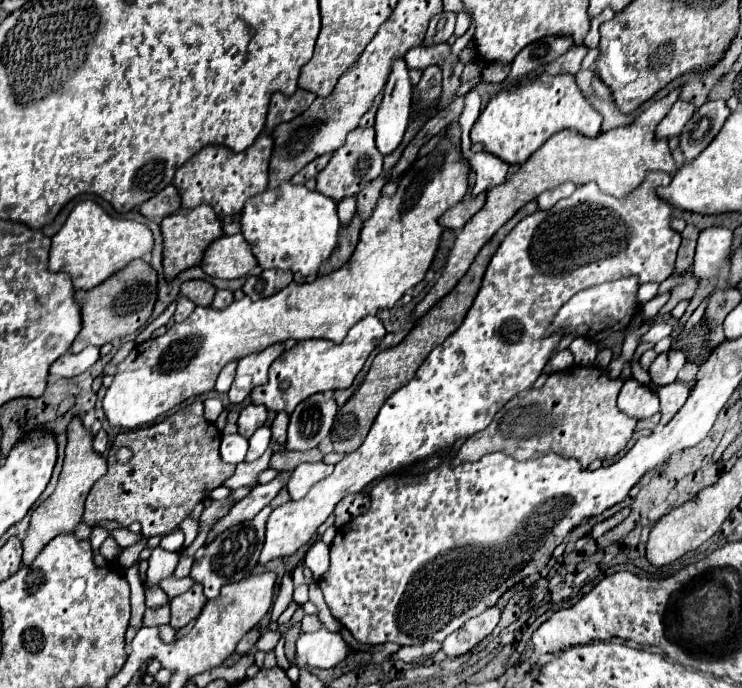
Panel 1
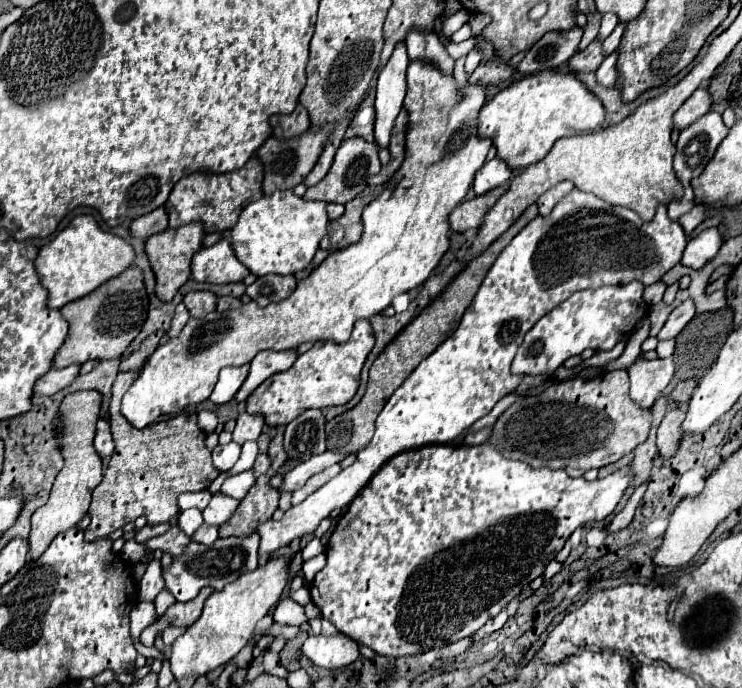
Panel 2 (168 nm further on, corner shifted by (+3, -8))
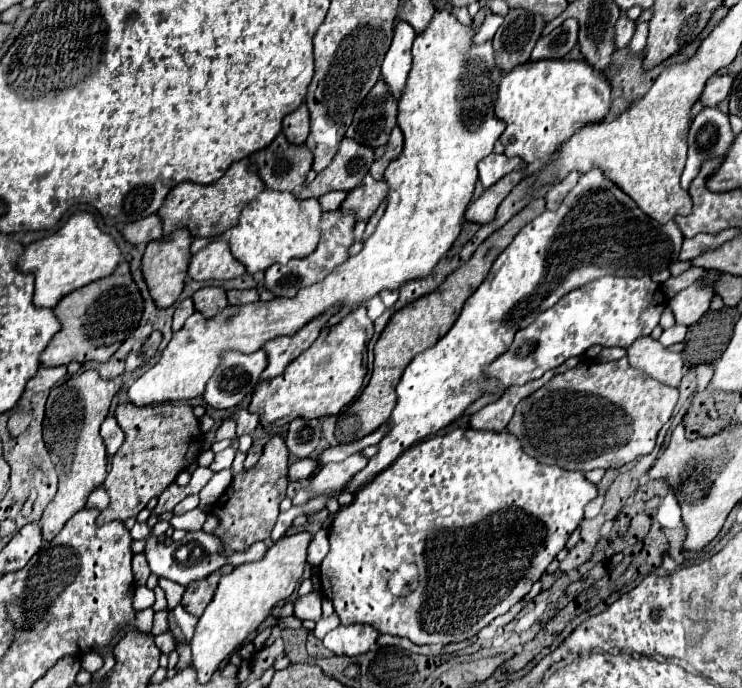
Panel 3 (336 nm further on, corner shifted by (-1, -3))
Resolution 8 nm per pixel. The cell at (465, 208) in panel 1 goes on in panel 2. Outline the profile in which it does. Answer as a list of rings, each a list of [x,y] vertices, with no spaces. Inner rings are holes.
[[[497,187],[481,197],[475,197],[471,201],[463,201],[461,205],[457,205],[451,215],[449,215],[449,225],[453,231],[457,233],[467,233],[473,231],[481,225],[483,215],[487,213],[487,209],[505,193],[505,187]]]

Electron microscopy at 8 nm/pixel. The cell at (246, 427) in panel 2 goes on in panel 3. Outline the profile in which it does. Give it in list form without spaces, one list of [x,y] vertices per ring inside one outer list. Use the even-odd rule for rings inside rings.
[[[237,408],[229,418],[235,420],[235,424],[237,424],[237,436],[241,436],[241,434],[251,434],[251,432],[255,430],[257,422],[259,422],[257,414],[251,414],[251,412],[245,410],[245,408]]]

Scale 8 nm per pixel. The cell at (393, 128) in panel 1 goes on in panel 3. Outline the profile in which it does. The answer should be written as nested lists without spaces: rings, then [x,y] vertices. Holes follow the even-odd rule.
[[[403,20],[395,22],[393,30],[395,30],[393,42],[383,60],[381,76],[387,82],[387,86],[391,88],[393,96],[399,100],[399,96],[405,88],[405,82],[407,82],[407,74],[411,70],[411,46],[413,46],[417,32],[413,30],[413,26],[409,26]]]

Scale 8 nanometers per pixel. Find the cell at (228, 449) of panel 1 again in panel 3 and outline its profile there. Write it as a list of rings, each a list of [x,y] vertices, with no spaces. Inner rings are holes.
[[[229,446],[229,448],[225,448],[223,452],[215,454],[215,458],[213,458],[213,462],[211,462],[209,468],[211,468],[213,472],[219,472],[219,470],[223,470],[223,468],[229,468],[229,466],[233,464],[233,458],[235,458],[235,448]]]

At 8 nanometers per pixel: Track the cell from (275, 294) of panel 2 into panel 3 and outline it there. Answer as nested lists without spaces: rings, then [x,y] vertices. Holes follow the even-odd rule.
[[[335,210],[335,212],[323,212],[321,222],[319,222],[319,230],[321,230],[321,240],[319,246],[315,248],[313,254],[305,256],[305,258],[297,258],[297,260],[289,260],[287,264],[273,264],[271,268],[267,268],[265,272],[265,286],[275,294],[275,296],[295,296],[301,288],[311,286],[313,282],[319,282],[321,278],[325,278],[335,266],[343,264],[349,258],[349,248],[355,244],[355,236],[353,236],[353,228],[355,228],[355,216],[353,212],[343,212],[343,210]]]

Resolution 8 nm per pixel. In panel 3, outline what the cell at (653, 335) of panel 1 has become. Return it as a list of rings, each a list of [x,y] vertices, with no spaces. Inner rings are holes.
[[[707,270],[703,280],[697,280],[695,284],[681,290],[677,296],[673,296],[669,300],[669,308],[673,310],[677,324],[691,326],[709,310],[711,300],[715,296],[713,282],[715,282],[715,276],[719,280],[721,274],[723,272],[719,272],[719,270]],[[707,278],[709,278],[709,282],[707,282]]]

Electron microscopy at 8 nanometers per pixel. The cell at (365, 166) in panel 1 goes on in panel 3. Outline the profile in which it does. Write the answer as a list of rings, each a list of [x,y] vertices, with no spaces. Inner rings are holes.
[[[343,138],[331,164],[317,174],[311,184],[305,184],[297,198],[321,198],[325,192],[357,188],[373,164],[373,150],[349,138]]]

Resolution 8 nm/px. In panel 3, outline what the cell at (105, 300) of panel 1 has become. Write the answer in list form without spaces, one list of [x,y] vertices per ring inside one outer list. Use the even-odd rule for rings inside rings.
[[[121,262],[109,278],[91,282],[89,286],[75,290],[61,298],[53,308],[53,314],[61,322],[61,330],[53,336],[49,346],[41,352],[43,366],[67,366],[69,362],[105,362],[123,344],[123,340],[139,326],[143,314],[143,298],[131,278],[129,264]]]

